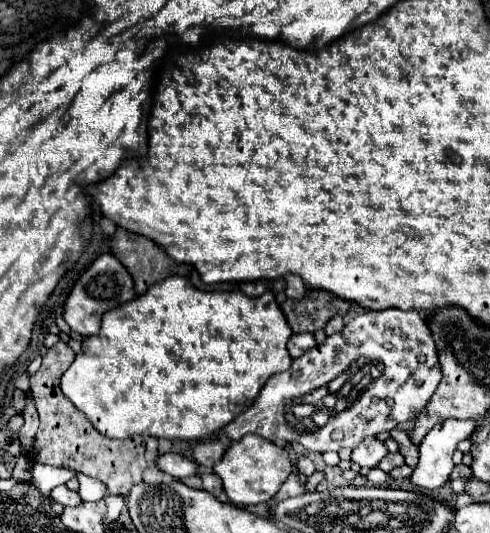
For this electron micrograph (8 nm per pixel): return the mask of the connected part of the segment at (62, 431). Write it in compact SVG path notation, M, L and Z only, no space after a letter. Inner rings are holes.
M57 342L43 356L41 368L31 376L31 394L41 422L27 456L31 464L41 462L57 468L71 468L75 472L99 478L101 482L107 484L111 494L129 494L131 486L141 482L141 476L147 468L143 438L141 436L125 440L105 438L93 428L89 418L85 418L85 414L81 414L81 410L77 410L77 406L73 406L69 398L65 398L65 394L59 388L59 380L63 372L71 366L73 358L75 352L65 342Z

